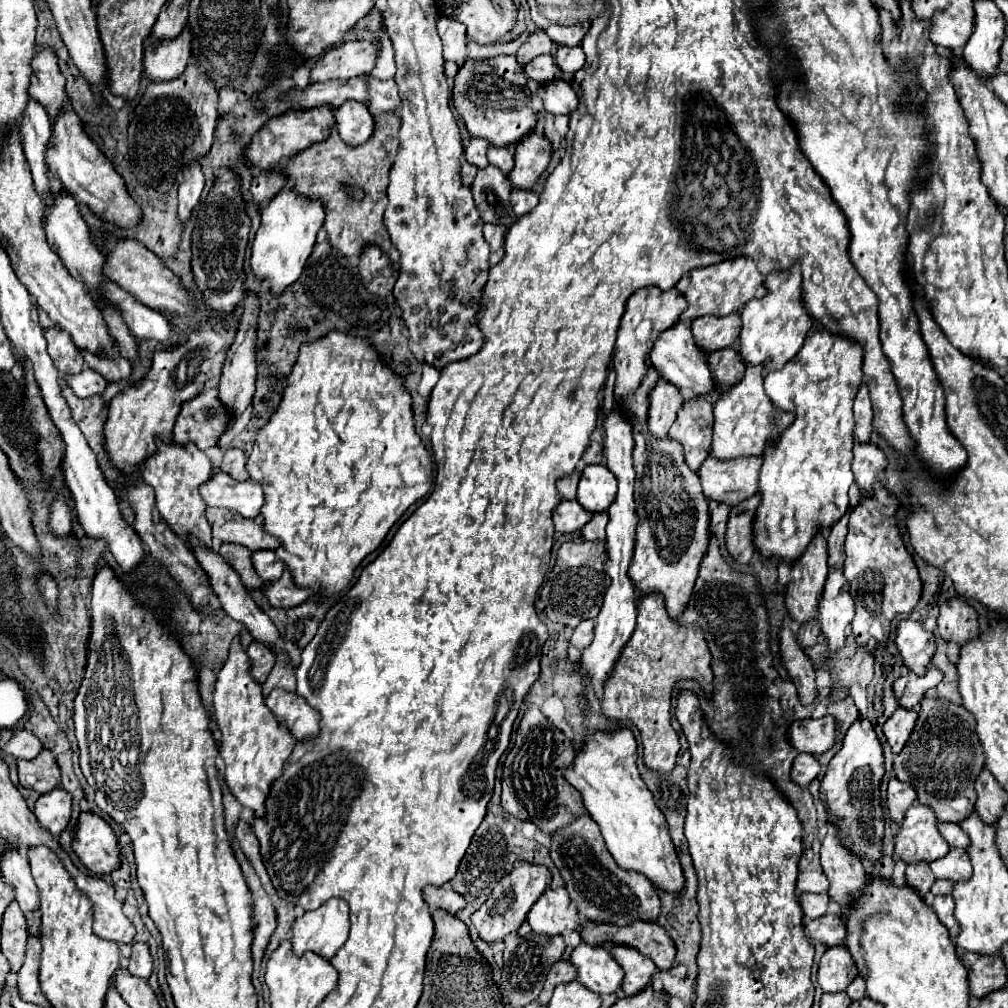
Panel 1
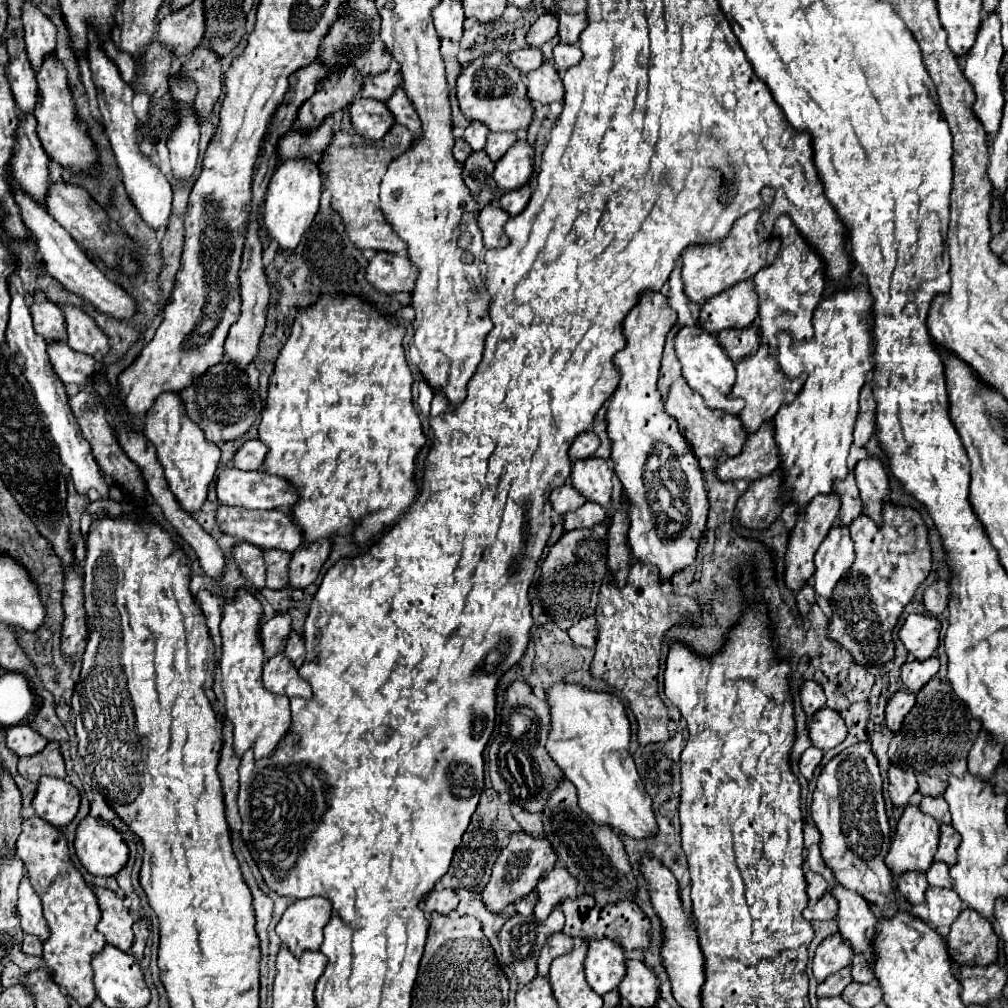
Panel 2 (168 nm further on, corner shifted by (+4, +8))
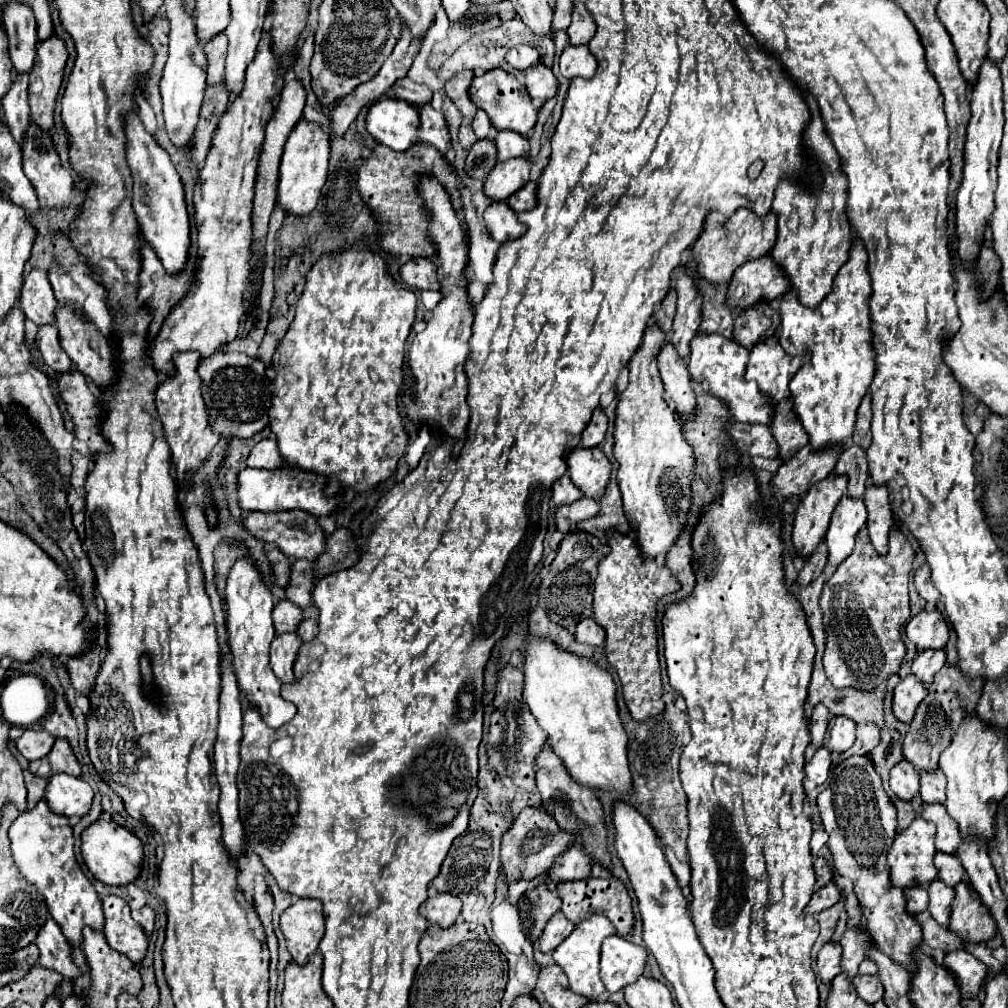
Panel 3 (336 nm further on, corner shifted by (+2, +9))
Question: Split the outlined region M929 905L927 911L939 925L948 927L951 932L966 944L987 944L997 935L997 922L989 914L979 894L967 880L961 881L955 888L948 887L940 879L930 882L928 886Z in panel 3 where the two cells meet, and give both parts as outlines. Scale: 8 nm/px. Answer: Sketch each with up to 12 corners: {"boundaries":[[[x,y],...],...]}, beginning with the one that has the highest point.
{"boundaries":[[[940,879],[928,886],[927,911],[939,925],[951,920],[954,888]],[[967,880],[954,890],[948,928],[966,944],[987,944],[997,922]]]}

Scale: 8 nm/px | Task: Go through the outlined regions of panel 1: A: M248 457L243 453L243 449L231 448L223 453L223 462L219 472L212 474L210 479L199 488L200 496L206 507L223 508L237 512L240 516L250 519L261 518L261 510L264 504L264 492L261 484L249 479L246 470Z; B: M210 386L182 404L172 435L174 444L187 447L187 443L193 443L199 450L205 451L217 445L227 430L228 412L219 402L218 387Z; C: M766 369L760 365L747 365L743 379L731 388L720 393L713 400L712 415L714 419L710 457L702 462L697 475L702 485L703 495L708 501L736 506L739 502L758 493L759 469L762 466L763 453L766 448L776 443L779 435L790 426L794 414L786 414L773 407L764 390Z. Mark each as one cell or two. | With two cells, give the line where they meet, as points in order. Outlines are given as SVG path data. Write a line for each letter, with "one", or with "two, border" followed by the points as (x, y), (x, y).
A: two, border (220, 471), (234, 479), (248, 479)
B: one
C: two, border (710, 457), (712, 456), (717, 459), (731, 459), (742, 456), (761, 457)

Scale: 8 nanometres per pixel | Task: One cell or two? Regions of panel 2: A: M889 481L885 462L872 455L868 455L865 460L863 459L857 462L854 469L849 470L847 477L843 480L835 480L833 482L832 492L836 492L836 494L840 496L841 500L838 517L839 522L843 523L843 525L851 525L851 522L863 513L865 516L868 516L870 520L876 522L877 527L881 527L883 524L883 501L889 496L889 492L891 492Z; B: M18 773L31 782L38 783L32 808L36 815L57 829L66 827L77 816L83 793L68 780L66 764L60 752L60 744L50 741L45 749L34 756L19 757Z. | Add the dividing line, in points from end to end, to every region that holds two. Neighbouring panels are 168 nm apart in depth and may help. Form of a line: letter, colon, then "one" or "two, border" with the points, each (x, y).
A: two, border (854, 469), (853, 473), (863, 512)
B: two, border (67, 777), (43, 775), (38, 782)

